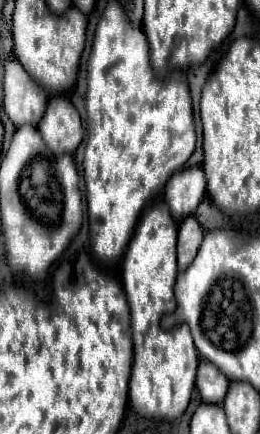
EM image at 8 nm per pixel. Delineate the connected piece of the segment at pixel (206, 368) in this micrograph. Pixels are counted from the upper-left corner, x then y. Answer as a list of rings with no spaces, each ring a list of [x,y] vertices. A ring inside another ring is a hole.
[[[200,362],[196,388],[204,404],[222,404],[228,386],[230,386],[228,378],[216,366],[210,366],[210,362]]]

